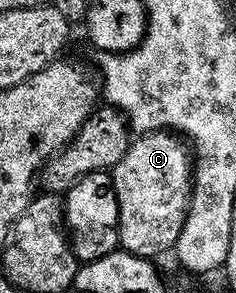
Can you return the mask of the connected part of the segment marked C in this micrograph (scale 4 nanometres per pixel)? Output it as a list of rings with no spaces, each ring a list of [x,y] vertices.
[[[151,130],[148,134],[133,137],[118,164],[110,168],[114,192],[118,196],[118,242],[134,256],[155,259],[175,247],[188,215],[188,202],[192,199],[192,167],[189,147],[183,137],[166,130]]]

